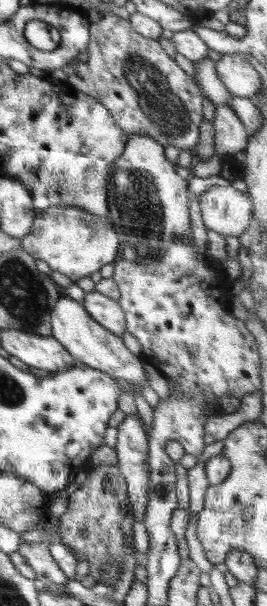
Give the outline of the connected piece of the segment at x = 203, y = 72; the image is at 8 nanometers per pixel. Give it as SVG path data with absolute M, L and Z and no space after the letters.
M210 57L196 61L193 67L196 76L195 84L199 92L215 106L215 109L216 106L227 104L231 100L232 95L220 82L215 62Z

